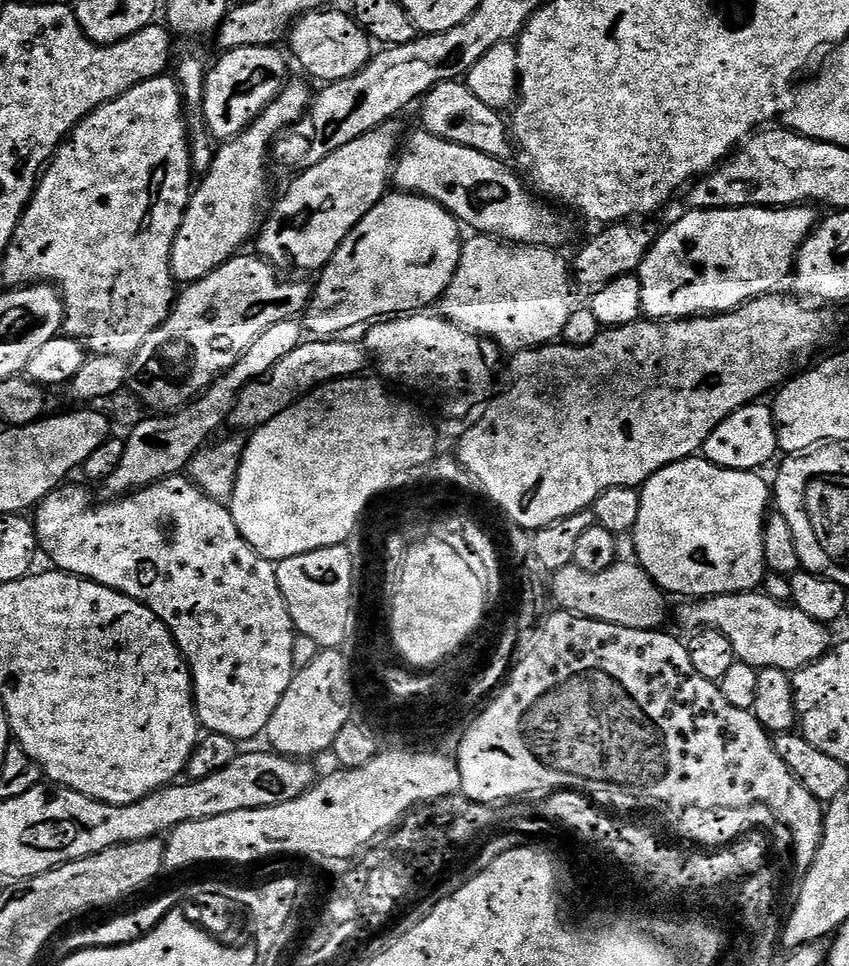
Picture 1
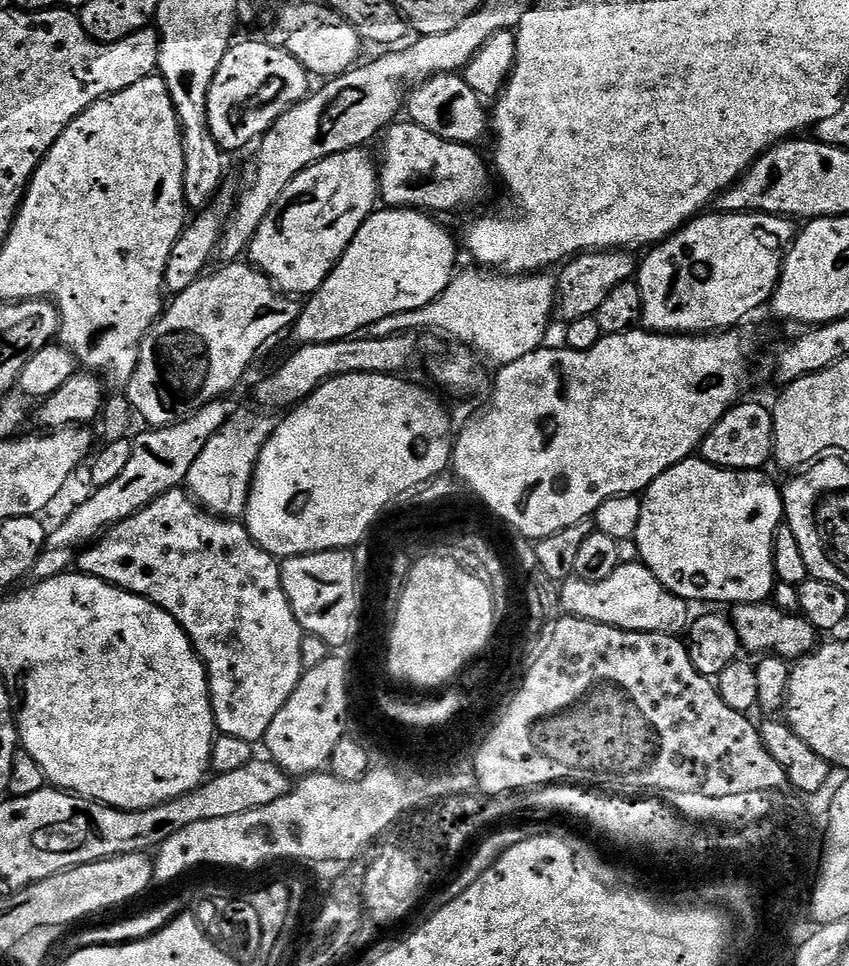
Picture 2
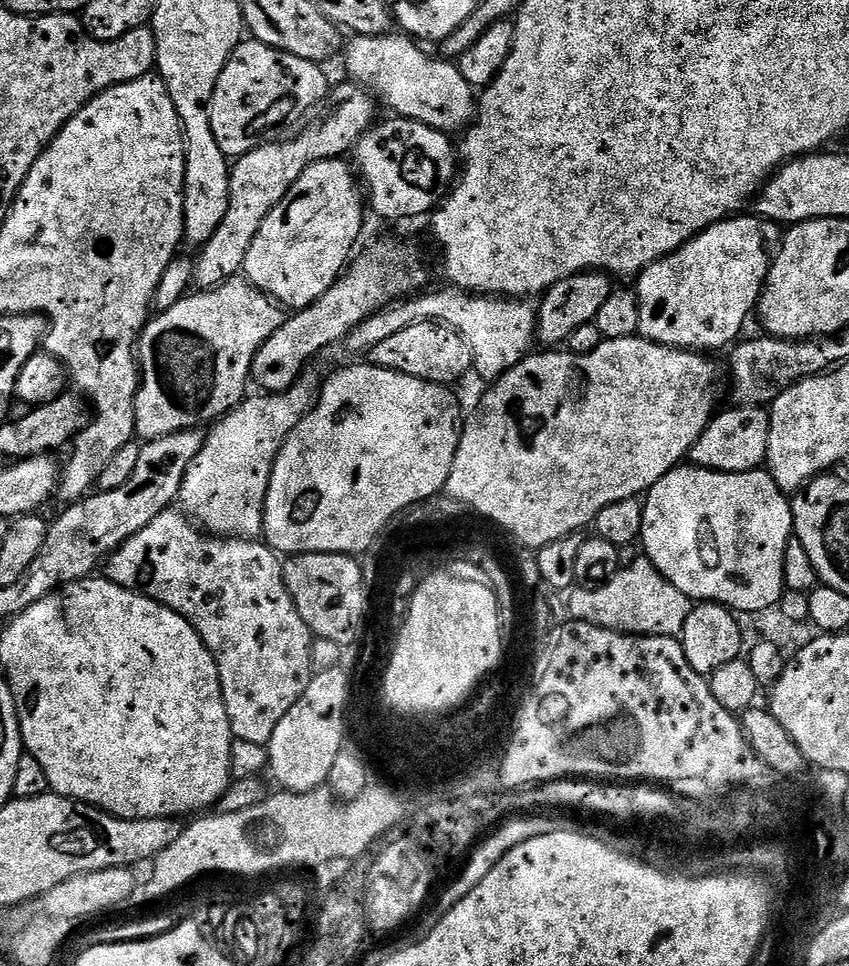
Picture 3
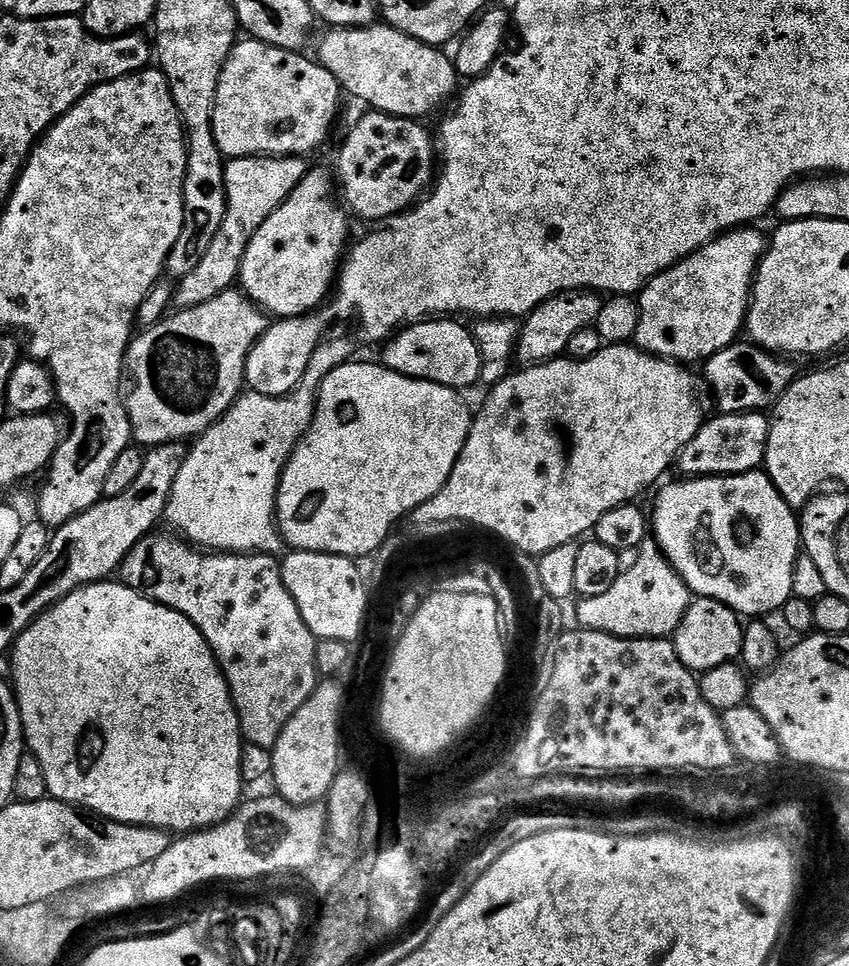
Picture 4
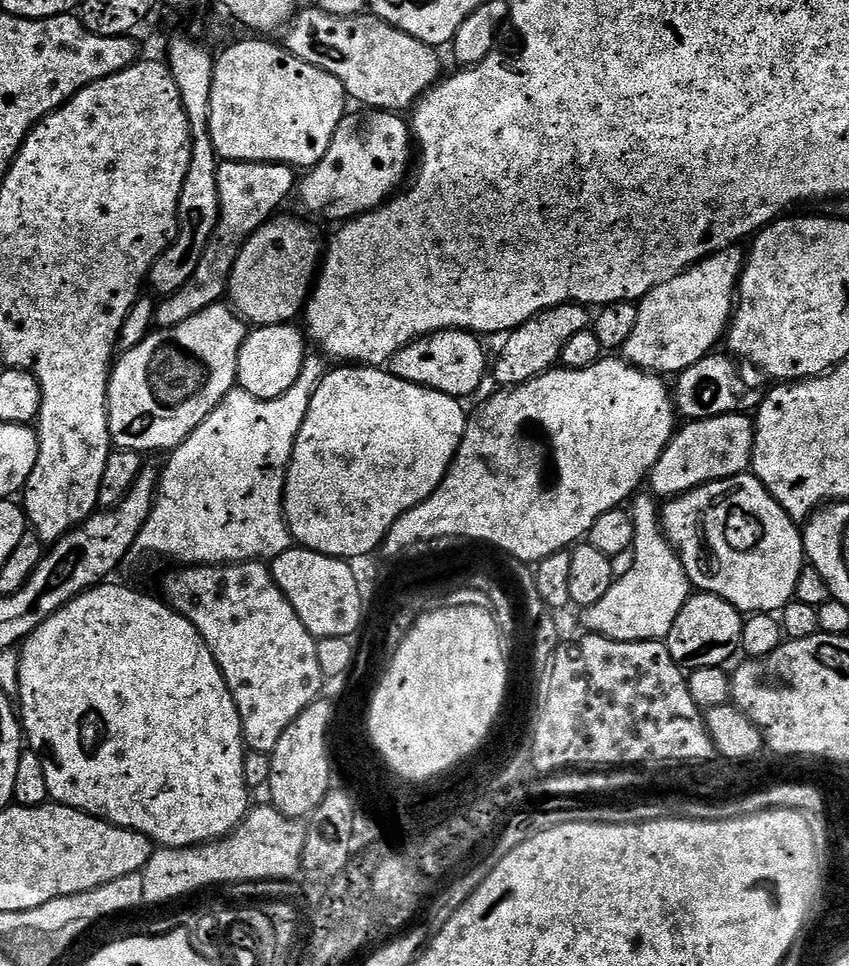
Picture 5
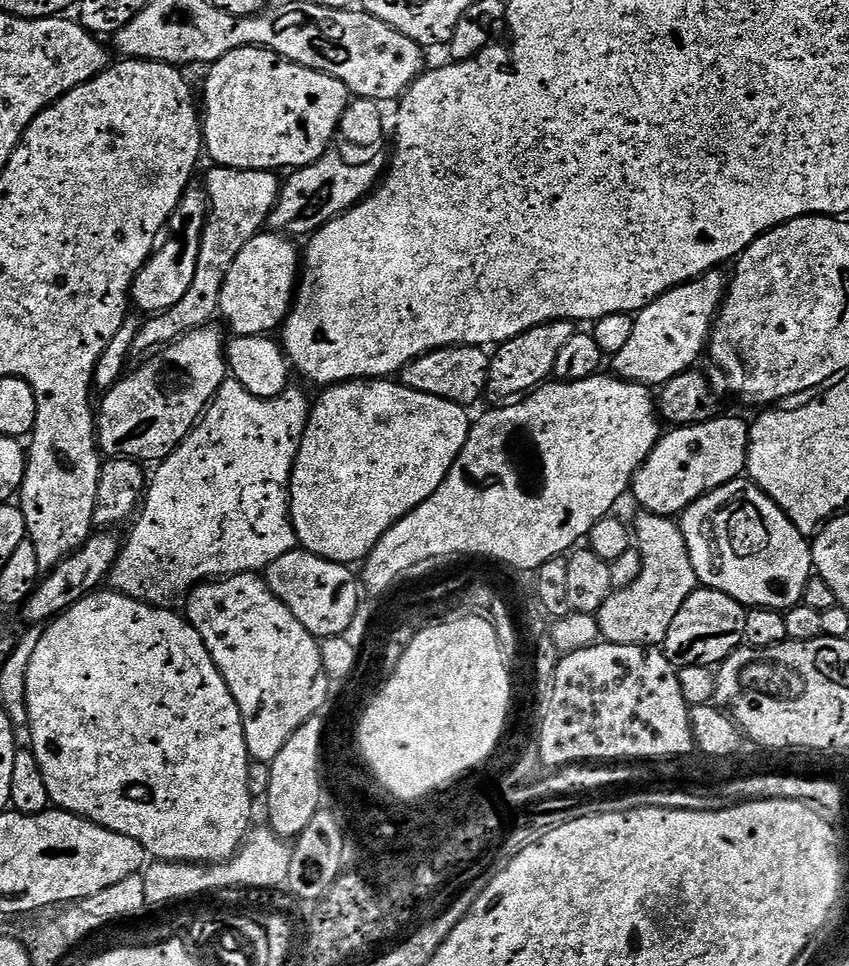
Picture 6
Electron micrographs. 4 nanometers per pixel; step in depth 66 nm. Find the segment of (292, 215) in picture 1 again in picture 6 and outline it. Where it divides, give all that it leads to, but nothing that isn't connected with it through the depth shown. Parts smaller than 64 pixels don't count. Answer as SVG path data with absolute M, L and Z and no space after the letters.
M271 230L250 238L234 258L226 286L222 286L219 315L238 336L266 336L276 331L288 319L302 272L302 256L289 237Z

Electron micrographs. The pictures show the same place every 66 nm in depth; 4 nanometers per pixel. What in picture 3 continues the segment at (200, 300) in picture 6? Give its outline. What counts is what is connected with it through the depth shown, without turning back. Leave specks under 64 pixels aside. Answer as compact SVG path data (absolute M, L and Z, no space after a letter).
M355 82L343 83L329 91L311 119L291 138L280 138L284 140L276 140L273 144L262 142L244 156L235 157L228 173L230 202L226 218L222 218L222 226L214 230L210 242L199 249L197 256L200 257L194 260L194 284L197 289L217 288L219 284L239 277L246 254L250 254L250 246L254 238L258 238L262 222L266 222L266 214L270 214L270 210L278 206L282 198L286 198L290 186L294 186L294 182L298 182L298 178L302 178L302 174L314 166L314 162L347 157L364 131L372 127L372 115L378 108L372 93Z

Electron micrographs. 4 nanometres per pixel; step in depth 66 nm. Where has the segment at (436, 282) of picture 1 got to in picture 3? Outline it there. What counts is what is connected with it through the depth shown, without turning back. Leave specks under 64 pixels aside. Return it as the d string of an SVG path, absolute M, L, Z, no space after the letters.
M384 240L381 244L374 245L372 252L362 252L349 263L336 284L330 286L330 290L326 290L322 298L318 298L318 302L289 315L284 325L274 330L270 338L266 338L252 363L250 380L255 387L256 384L260 387L257 389L268 394L287 392L300 379L305 371L304 363L311 356L318 355L331 344L332 347L339 345L340 340L346 338L346 334L350 334L354 326L358 326L358 322L370 318L382 308L389 307L397 298L415 293L415 288L424 280L420 256L408 244L391 244Z

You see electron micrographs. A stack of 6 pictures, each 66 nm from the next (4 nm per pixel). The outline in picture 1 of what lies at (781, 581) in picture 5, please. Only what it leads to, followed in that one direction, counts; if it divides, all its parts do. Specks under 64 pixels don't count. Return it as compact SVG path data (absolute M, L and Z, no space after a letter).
M699 455L690 456L686 460L679 460L662 470L655 472L652 477L639 489L642 510L638 512L638 522L632 527L630 539L636 547L635 559L638 561L644 572L653 580L656 587L665 593L677 592L680 598L707 598L709 596L721 596L722 594L734 594L735 592L750 592L759 589L764 583L766 569L764 566L764 527L770 515L770 505L774 500L774 492L766 481L760 477L759 471L747 472L746 470L730 470L717 464L710 463L709 460L701 458Z

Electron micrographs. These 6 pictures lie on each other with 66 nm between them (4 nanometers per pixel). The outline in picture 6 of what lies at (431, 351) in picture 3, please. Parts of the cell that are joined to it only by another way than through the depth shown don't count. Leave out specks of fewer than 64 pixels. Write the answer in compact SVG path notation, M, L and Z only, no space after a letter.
M455 344L414 358L414 362L410 362L398 373L398 380L399 383L422 394L434 394L455 404L473 406L472 404L478 403L480 399L485 399L488 390L489 359L489 353L483 347Z

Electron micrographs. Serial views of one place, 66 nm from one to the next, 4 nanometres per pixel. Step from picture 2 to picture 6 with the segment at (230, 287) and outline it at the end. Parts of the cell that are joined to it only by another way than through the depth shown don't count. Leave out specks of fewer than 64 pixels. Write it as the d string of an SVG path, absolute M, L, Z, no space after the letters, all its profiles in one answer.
M205 326L187 332L174 344L164 345L158 354L149 355L145 360L148 361L138 365L136 369L133 367L120 377L113 388L99 397L98 447L105 457L127 458L141 462L164 460L199 424L201 416L208 411L208 405L216 397L216 392L230 376L226 340L225 337L220 337L216 326Z

